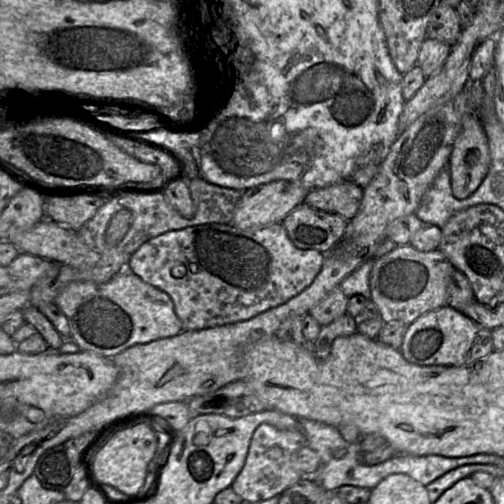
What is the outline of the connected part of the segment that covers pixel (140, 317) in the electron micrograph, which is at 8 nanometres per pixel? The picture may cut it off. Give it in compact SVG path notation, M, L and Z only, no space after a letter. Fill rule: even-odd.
M128 264L125 270L118 272L105 283L92 281L70 282L59 292L54 302L67 316L72 329L71 339L81 350L91 351L108 358L114 357L133 345L172 337L184 330L169 295L140 279L128 269Z

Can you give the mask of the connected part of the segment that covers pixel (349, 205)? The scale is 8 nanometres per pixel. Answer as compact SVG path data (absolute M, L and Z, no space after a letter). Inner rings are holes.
M342 182L309 190L303 203L321 211L338 214L349 221L359 211L363 197L363 188L353 182Z

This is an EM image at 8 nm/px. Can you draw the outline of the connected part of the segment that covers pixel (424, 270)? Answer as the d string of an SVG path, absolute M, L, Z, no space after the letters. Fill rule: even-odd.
M411 244L397 246L374 264L370 273L371 301L378 307L384 323L403 322L409 325L420 316L449 304L448 280L454 269L452 262L440 249L421 252Z

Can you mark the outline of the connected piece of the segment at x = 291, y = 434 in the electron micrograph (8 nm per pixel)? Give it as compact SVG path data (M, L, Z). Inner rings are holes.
M268 423L260 424L252 435L245 463L230 487L249 503L279 496L302 478L294 467L294 454L305 445L306 438L299 427L280 429Z

